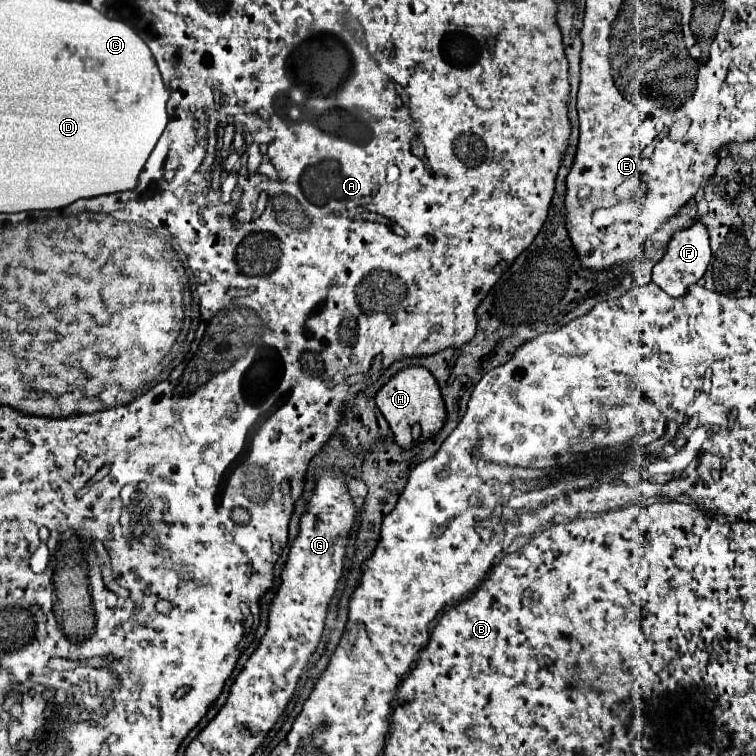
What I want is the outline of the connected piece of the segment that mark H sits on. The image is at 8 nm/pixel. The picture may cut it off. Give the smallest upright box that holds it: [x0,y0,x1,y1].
[375,365,445,449]

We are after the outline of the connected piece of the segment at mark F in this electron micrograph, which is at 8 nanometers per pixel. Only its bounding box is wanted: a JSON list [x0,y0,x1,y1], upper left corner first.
[653,223,711,297]

